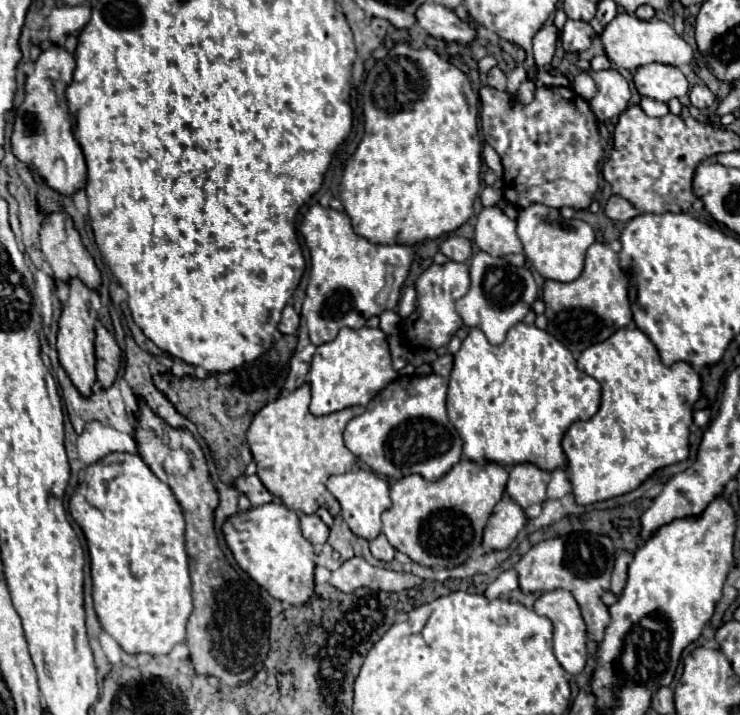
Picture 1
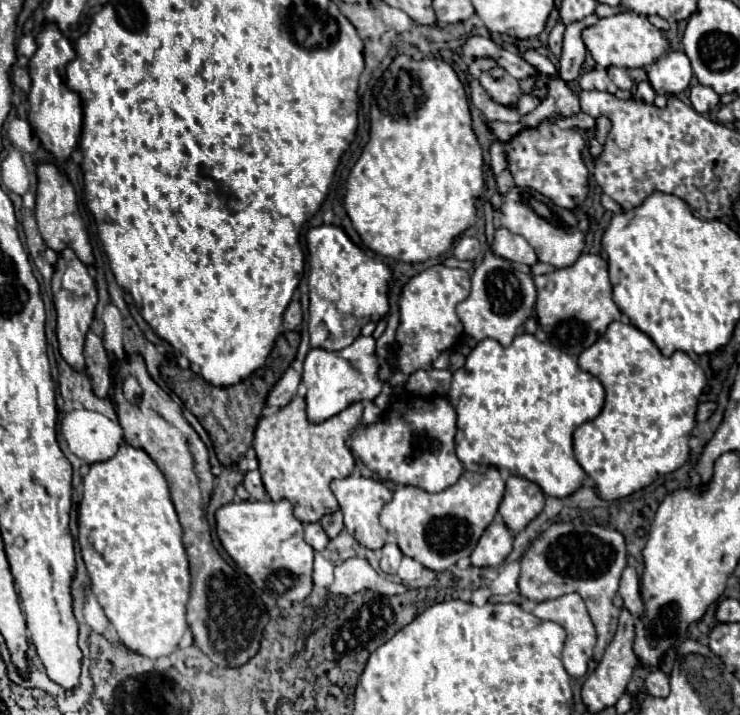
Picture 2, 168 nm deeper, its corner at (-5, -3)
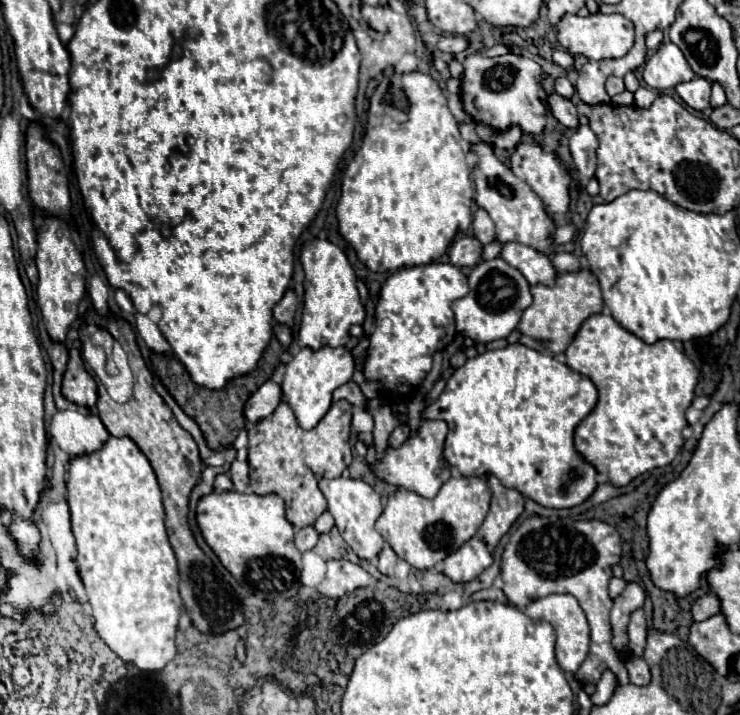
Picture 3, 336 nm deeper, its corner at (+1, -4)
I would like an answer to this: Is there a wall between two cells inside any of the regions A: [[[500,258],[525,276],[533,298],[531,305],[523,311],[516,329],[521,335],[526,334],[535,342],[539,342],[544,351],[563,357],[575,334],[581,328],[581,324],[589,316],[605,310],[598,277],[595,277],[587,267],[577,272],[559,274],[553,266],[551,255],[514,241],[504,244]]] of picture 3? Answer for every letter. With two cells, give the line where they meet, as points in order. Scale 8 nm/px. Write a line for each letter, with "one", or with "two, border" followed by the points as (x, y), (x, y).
A: two, border (558, 273), (553, 284), (537, 283), (530, 285)

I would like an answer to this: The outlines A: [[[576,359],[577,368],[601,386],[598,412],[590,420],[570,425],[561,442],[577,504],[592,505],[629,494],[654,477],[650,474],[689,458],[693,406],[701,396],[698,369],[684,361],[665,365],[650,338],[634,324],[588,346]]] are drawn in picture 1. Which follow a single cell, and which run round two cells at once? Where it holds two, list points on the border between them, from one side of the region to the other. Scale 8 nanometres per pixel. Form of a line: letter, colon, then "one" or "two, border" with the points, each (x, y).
A: one

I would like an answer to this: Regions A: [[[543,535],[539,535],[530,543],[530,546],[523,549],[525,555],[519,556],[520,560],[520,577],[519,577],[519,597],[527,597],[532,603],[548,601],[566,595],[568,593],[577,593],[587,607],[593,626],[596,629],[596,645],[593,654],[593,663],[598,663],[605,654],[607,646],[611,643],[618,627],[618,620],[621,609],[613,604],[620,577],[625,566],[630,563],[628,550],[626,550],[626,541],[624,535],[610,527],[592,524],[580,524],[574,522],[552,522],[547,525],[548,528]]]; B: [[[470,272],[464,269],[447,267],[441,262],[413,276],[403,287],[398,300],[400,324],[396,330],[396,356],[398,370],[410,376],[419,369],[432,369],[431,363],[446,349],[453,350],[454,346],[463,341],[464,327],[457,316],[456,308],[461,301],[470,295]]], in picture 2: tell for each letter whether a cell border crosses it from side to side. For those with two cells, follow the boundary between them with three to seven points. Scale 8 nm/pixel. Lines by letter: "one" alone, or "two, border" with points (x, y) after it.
A: one
B: one

